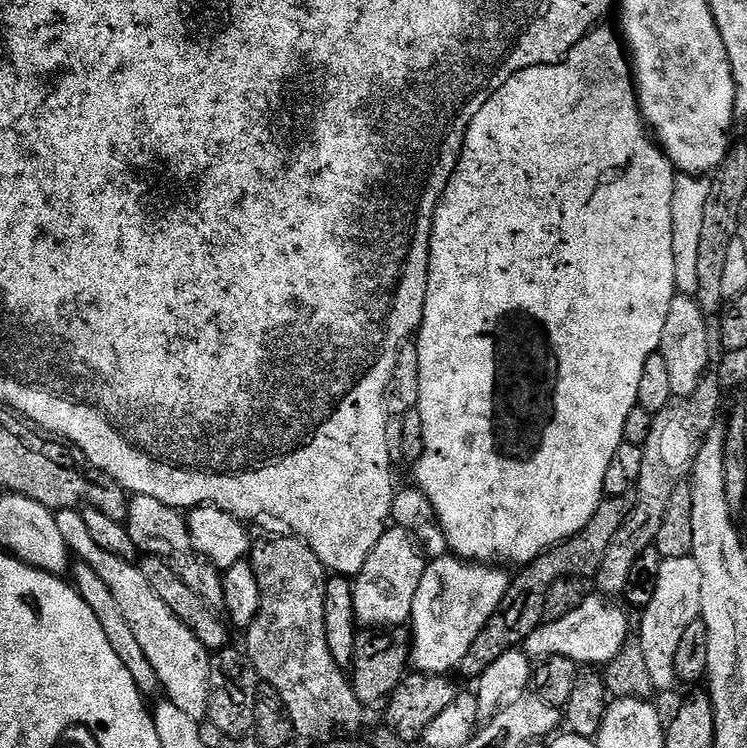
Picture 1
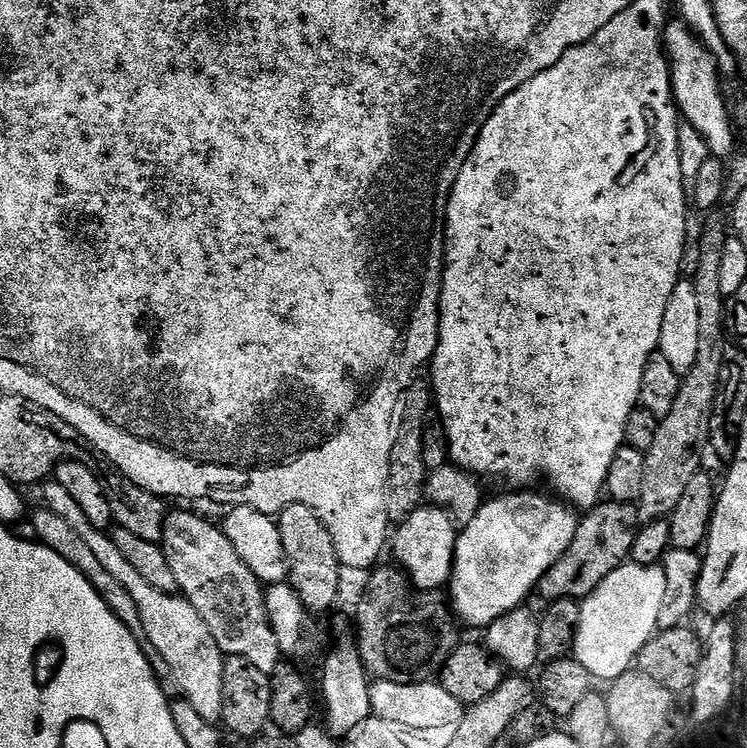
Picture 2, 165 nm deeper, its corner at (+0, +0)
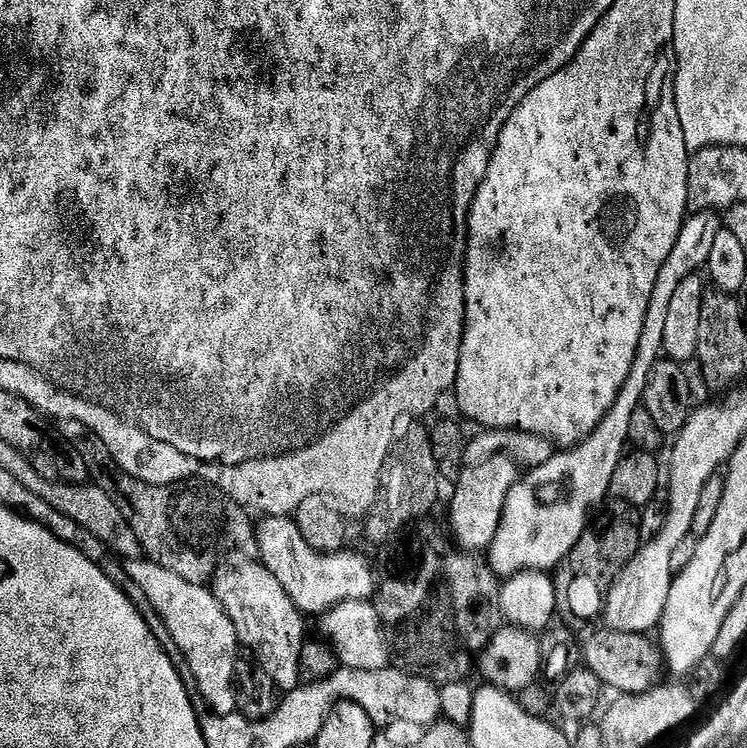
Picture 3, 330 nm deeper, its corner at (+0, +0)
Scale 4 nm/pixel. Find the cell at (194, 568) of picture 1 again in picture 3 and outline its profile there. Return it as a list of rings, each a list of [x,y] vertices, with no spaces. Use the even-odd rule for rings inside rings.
[[[240,564],[237,568],[221,566],[210,581],[213,595],[226,610],[230,622],[234,622],[237,641],[253,652],[255,663],[259,664],[270,678],[274,678],[277,689],[287,694],[301,687],[300,659],[304,636],[305,617],[294,606],[290,594],[282,590],[282,582],[270,574],[263,564]]]

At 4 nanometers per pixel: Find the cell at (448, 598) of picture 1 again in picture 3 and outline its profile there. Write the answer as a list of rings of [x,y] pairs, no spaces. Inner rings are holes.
[[[685,226],[678,234],[678,242],[674,242],[674,250],[670,250],[670,258],[662,262],[662,270],[658,270],[658,282],[654,282],[654,294],[650,294],[650,302],[646,306],[646,322],[642,322],[642,334],[638,334],[638,352],[634,354],[634,364],[622,390],[618,394],[614,406],[604,415],[604,420],[585,438],[584,443],[577,444],[567,450],[560,450],[545,465],[531,469],[523,478],[517,480],[504,502],[504,509],[492,539],[492,545],[486,550],[486,563],[497,577],[509,578],[524,571],[551,573],[574,550],[578,538],[582,538],[584,529],[589,527],[588,511],[605,495],[609,495],[614,478],[614,470],[618,470],[618,462],[626,454],[629,447],[630,418],[636,408],[644,403],[646,394],[646,378],[650,378],[650,370],[654,370],[657,360],[661,359],[666,338],[666,317],[678,286],[686,282],[686,278],[697,275],[707,265],[710,250],[714,247],[714,238],[718,238],[720,228],[692,228]],[[555,484],[565,484],[568,493],[561,500],[547,500],[548,488]]]

